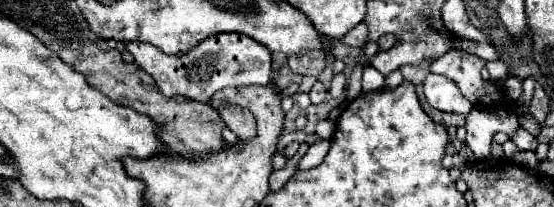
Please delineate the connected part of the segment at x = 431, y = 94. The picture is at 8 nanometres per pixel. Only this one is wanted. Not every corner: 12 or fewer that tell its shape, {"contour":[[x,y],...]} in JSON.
{"contour":[[430,73],[426,101],[440,111],[468,115],[474,105],[454,81]]}

